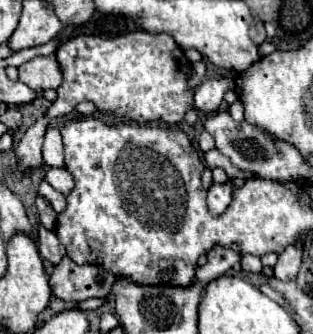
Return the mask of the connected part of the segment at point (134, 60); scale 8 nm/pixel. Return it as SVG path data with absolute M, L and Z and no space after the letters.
M136 30L114 37L80 35L58 48L56 60L64 74L58 88L58 100L26 131L16 146L18 168L24 174L42 166L41 148L48 122L70 114L82 100L92 100L96 108L106 114L128 116L136 122L164 120L170 124L180 122L192 104L192 90L186 92L190 62L168 34Z

